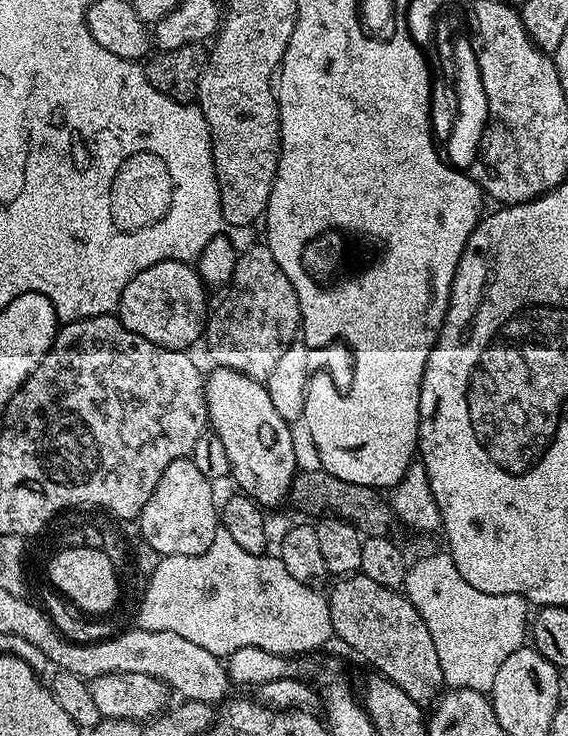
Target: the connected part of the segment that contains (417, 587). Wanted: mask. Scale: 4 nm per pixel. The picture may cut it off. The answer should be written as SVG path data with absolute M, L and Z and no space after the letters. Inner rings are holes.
M444 550L434 553L433 556L422 557L417 564L413 563L404 579L402 591L408 597L409 602L418 610L418 614L422 614L422 622L426 622L426 630L430 630L430 638L434 638L434 647L438 650L438 662L442 662L445 685L452 690L465 688L466 690L485 694L491 693L494 686L494 678L497 677L498 670L502 667L502 662L505 662L506 658L509 658L510 654L514 654L519 648L525 647L526 637L530 632L530 605L528 601L518 594L482 594L482 590L474 590L474 586L470 586L470 582L466 582L466 578L462 578L462 574L458 574L451 555Z

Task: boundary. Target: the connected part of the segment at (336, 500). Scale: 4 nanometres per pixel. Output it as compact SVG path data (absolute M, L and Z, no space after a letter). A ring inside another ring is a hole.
M304 470L297 471L292 478L292 491L290 493L290 504L297 508L300 512L309 512L315 518L323 517L327 514L329 517L346 520L349 524L359 528L361 533L368 538L384 538L389 535L392 524L394 525L394 517L392 514L392 505L387 499L384 500L377 489L370 486L358 486L350 482L342 482L342 478L334 478L329 472L323 470L315 470L316 472L304 472Z

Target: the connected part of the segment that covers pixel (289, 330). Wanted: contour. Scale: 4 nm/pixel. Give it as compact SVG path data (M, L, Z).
M257 242L237 255L232 282L224 294L206 321L208 352L221 368L267 381L278 358L297 343L302 328L298 294L290 286L290 278L282 274L282 266L274 262L267 243Z

